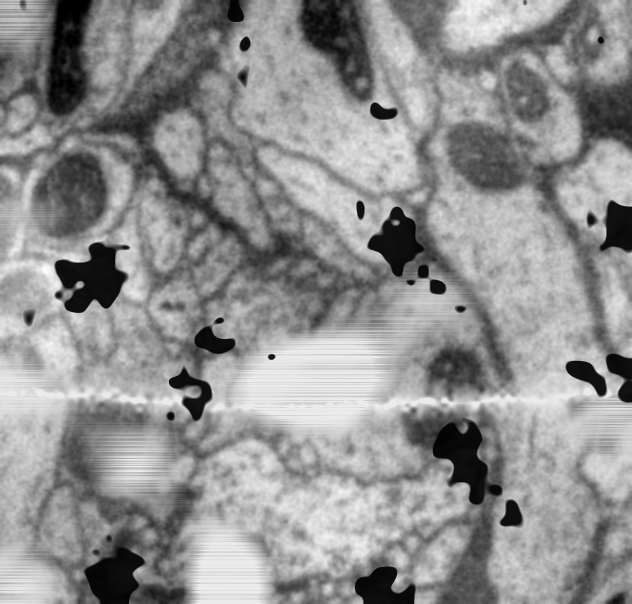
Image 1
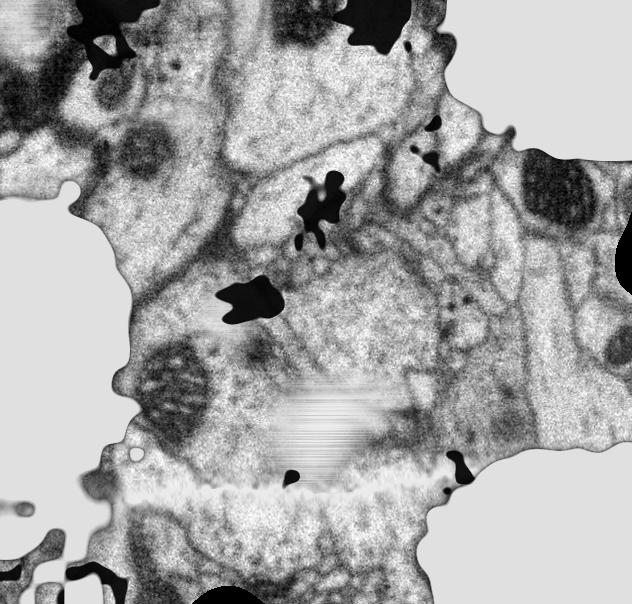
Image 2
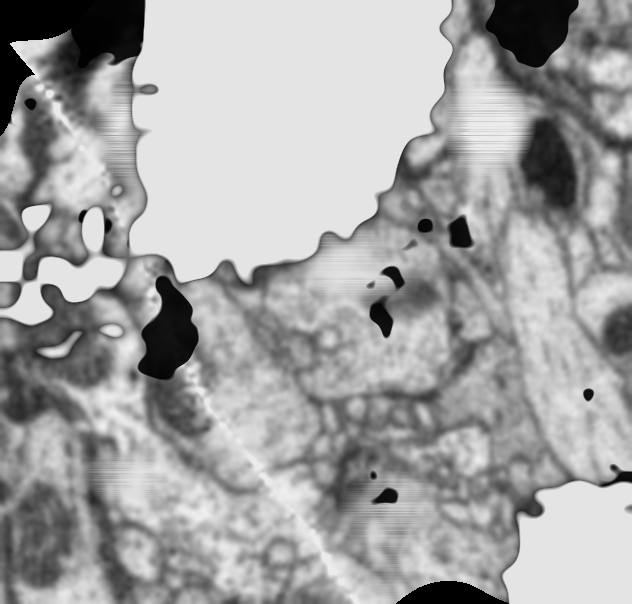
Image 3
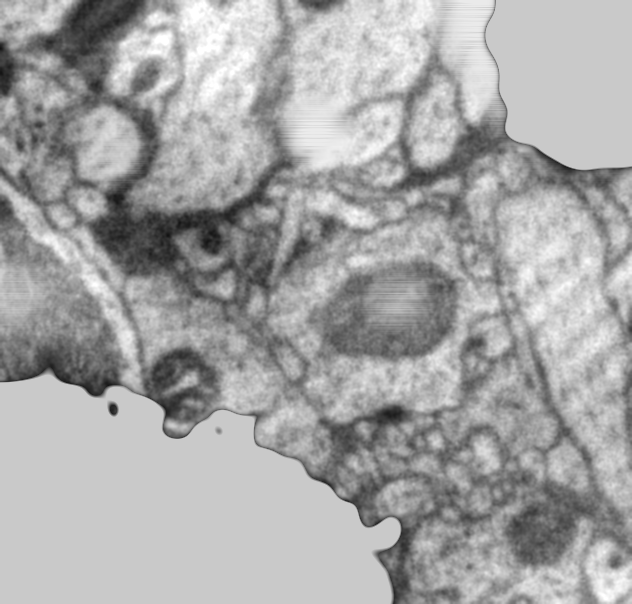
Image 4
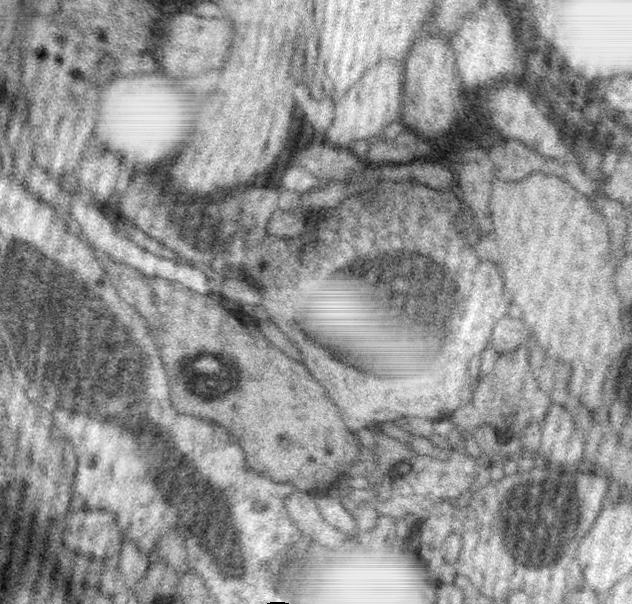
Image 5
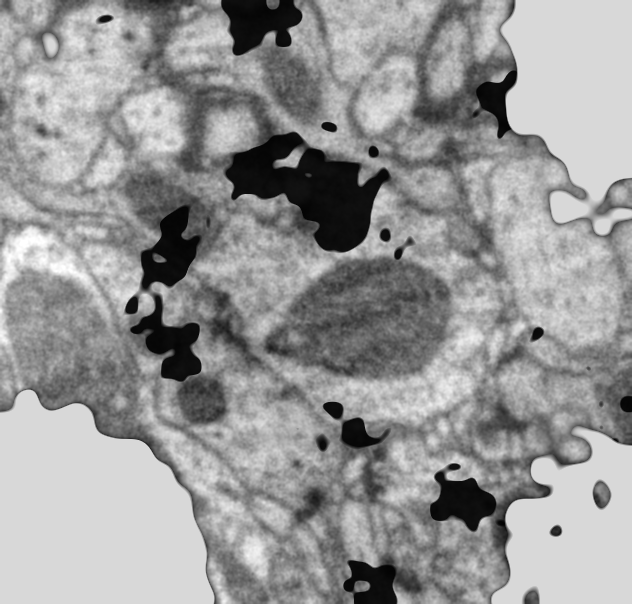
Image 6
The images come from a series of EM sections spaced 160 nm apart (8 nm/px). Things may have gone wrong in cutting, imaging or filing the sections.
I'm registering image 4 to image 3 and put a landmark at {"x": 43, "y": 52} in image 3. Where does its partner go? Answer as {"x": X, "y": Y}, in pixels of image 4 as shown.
{"x": 47, "y": 41}

